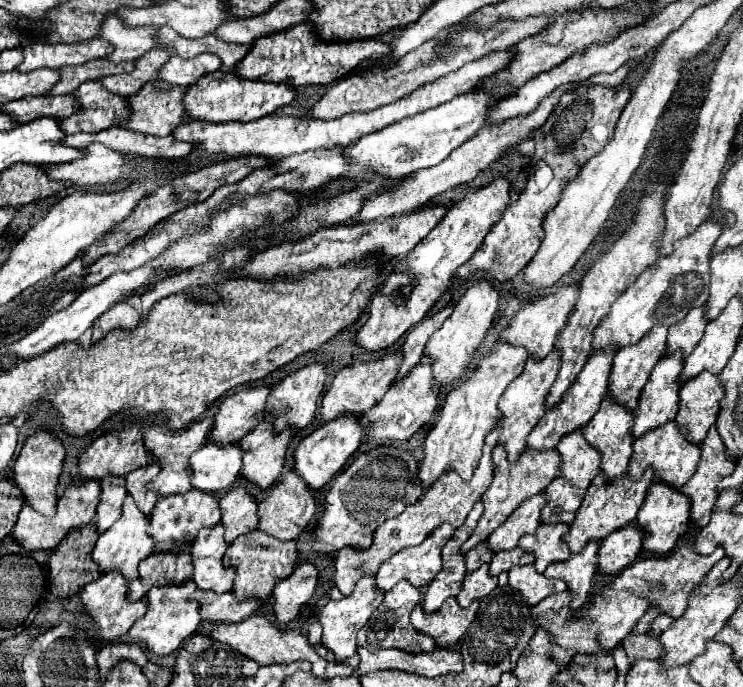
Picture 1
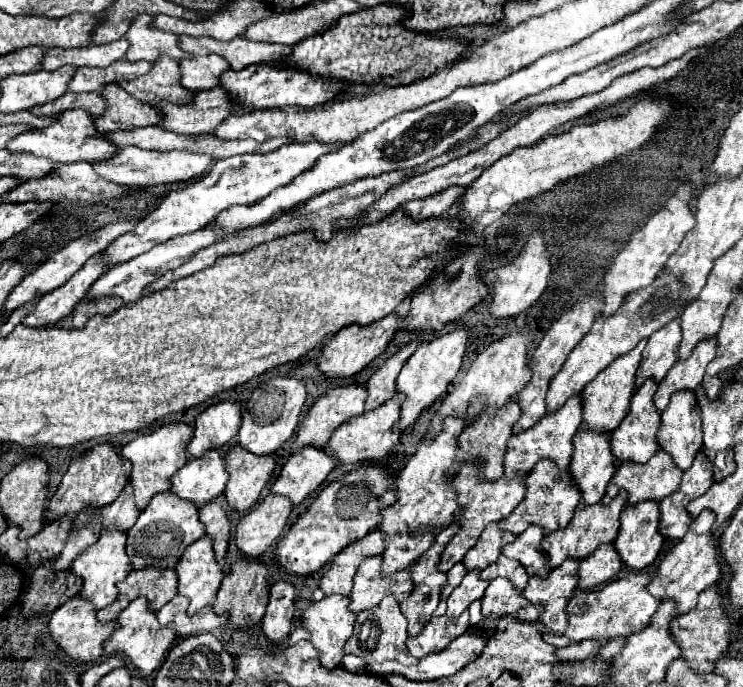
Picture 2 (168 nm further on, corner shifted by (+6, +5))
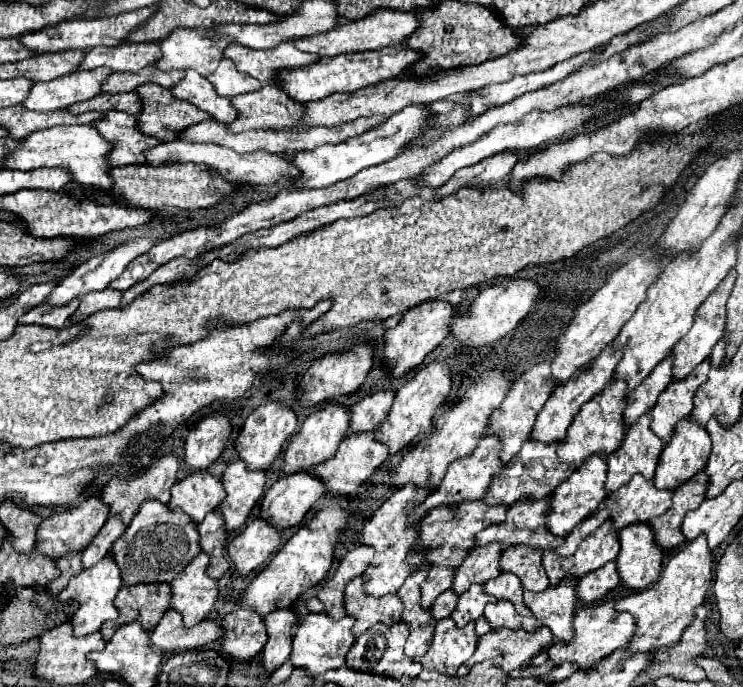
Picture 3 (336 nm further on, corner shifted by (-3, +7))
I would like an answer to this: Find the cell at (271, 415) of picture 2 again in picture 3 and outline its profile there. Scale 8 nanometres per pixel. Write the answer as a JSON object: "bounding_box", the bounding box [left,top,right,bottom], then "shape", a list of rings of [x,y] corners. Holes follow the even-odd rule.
{"bounding_box":[236,401,298,469],"shape":[[[270,401],[266,405],[260,405],[258,409],[254,409],[244,427],[240,429],[240,435],[236,439],[236,449],[240,459],[250,467],[250,469],[268,469],[272,465],[272,461],[278,457],[278,453],[282,451],[282,445],[296,433],[298,427],[298,419],[296,419],[296,411],[294,407],[290,407],[284,401]]]}

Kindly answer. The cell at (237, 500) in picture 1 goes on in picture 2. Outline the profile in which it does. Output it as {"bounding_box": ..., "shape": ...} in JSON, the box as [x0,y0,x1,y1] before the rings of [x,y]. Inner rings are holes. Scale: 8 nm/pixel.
{"bounding_box":[199,503,231,563],"shape":[[[207,503],[207,507],[199,509],[201,513],[201,523],[205,525],[205,533],[213,539],[213,551],[215,559],[221,563],[227,555],[227,545],[231,537],[231,523],[227,519],[227,511],[221,505]]]}

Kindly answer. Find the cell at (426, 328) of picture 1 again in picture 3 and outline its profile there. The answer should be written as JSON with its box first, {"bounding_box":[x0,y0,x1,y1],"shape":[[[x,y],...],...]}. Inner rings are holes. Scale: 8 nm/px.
{"bounding_box":[348,391,394,433],"shape":[[[378,391],[378,393],[366,395],[362,401],[352,405],[352,419],[350,419],[348,433],[370,431],[378,427],[388,417],[392,399],[394,399],[392,391]]]}

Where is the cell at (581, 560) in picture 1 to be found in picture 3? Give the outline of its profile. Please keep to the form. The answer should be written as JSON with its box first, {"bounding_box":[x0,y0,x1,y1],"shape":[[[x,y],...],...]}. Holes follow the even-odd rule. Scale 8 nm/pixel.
{"bounding_box":[524,577,576,641],"shape":[[[564,577],[558,585],[546,591],[524,593],[524,603],[530,607],[534,617],[546,625],[556,639],[570,641],[574,637],[574,609],[576,609],[576,577]]]}

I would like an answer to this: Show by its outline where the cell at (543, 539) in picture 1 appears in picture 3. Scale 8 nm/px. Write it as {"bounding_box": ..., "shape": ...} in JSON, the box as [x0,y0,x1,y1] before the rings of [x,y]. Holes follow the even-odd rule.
{"bounding_box":[500,545,550,591],"shape":[[[512,545],[500,557],[500,569],[522,577],[524,589],[544,591],[550,581],[542,567],[542,551],[528,545]]]}

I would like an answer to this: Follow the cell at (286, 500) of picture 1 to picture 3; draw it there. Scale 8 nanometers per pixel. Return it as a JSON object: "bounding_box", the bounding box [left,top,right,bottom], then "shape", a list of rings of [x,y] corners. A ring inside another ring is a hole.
{"bounding_box":[228,517,282,575],"shape":[[[254,517],[228,545],[228,555],[240,575],[260,569],[282,543],[282,531],[262,517]]]}

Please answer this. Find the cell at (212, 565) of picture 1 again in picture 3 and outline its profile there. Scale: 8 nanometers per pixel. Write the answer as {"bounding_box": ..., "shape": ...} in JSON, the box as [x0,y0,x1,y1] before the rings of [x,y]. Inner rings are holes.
{"bounding_box":[170,551,218,627],"shape":[[[202,551],[170,583],[172,585],[170,607],[182,613],[184,625],[188,627],[206,619],[206,615],[212,611],[218,599],[218,581],[206,573],[208,563],[210,563],[210,555]]]}

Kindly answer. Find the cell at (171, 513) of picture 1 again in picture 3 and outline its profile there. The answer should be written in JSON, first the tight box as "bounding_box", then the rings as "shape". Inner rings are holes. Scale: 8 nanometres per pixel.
{"bounding_box":[112,501,202,585],"shape":[[[146,501],[126,533],[112,547],[114,559],[122,569],[124,585],[172,581],[202,551],[196,527],[198,525],[182,513],[182,509],[170,509],[162,501]]]}

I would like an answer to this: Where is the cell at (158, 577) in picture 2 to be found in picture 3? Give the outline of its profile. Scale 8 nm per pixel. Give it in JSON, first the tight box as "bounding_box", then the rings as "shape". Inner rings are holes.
{"bounding_box":[102,583,170,641],"shape":[[[138,583],[134,587],[124,585],[114,601],[114,605],[118,605],[120,617],[116,621],[108,621],[102,625],[102,637],[108,641],[120,625],[130,623],[136,617],[142,619],[144,629],[154,629],[162,615],[168,611],[170,599],[170,583]]]}

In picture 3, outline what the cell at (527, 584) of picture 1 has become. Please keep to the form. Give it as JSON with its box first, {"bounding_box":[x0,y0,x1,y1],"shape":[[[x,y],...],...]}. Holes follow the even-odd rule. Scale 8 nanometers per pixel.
{"bounding_box":[484,599,538,631],"shape":[[[506,599],[488,603],[484,609],[484,617],[490,621],[492,627],[508,627],[508,629],[522,629],[522,631],[538,629],[536,617],[522,617],[520,613],[516,613],[516,607]]]}

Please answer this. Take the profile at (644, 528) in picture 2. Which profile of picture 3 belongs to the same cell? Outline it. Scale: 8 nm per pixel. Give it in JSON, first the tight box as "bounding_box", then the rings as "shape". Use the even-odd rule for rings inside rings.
{"bounding_box":[616,523,664,591],"shape":[[[632,523],[618,537],[622,545],[616,559],[620,579],[624,587],[642,591],[658,579],[664,551],[654,543],[654,529],[648,523]]]}

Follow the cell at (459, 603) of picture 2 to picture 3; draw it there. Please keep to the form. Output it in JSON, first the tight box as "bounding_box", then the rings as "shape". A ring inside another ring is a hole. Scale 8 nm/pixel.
{"bounding_box":[452,585,494,627],"shape":[[[472,585],[466,593],[460,595],[458,605],[452,611],[452,619],[458,627],[464,627],[468,621],[476,621],[478,617],[482,617],[484,607],[490,601],[494,601],[494,597],[484,591],[484,585]]]}

